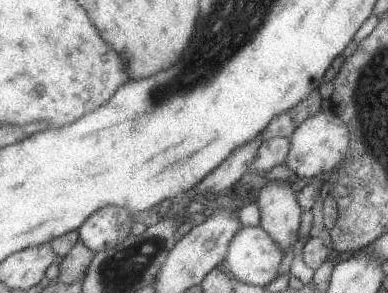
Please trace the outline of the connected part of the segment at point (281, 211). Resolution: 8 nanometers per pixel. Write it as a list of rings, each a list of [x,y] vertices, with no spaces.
[[[272,180],[257,189],[257,207],[259,208],[259,226],[286,252],[296,240],[300,225],[301,209],[290,184],[281,180]]]

